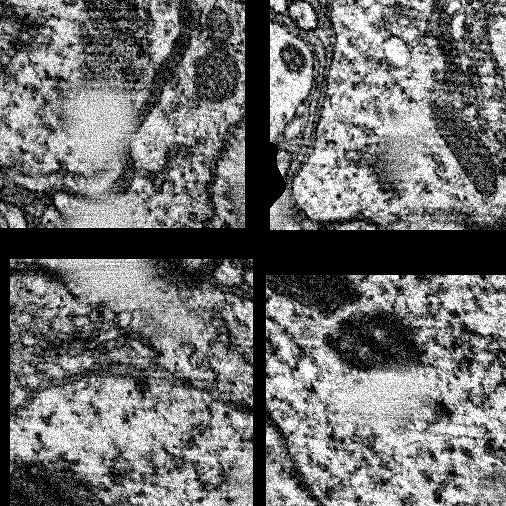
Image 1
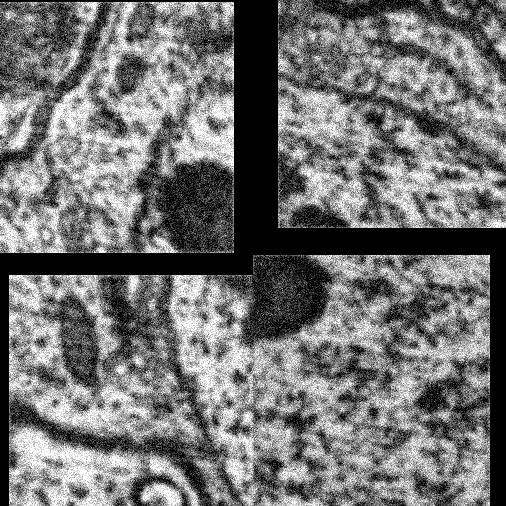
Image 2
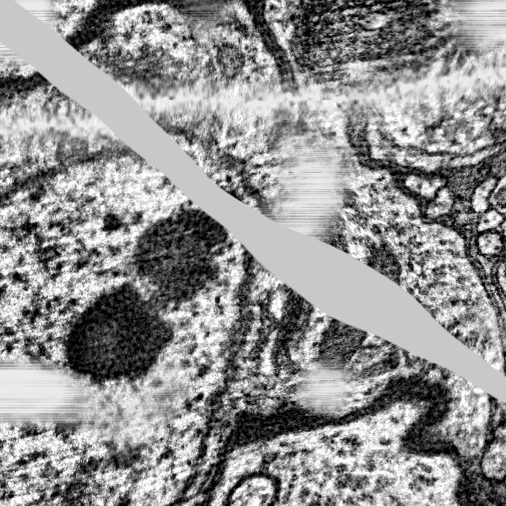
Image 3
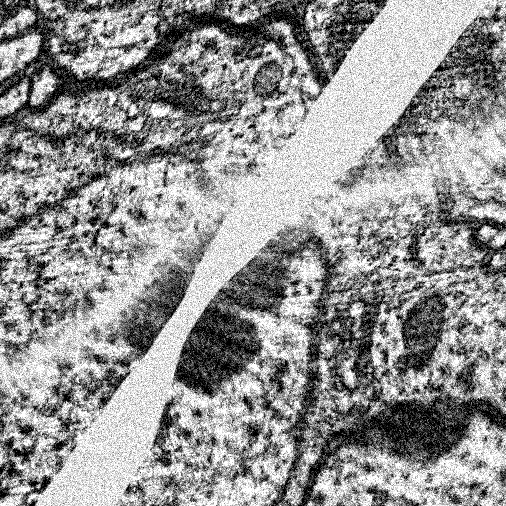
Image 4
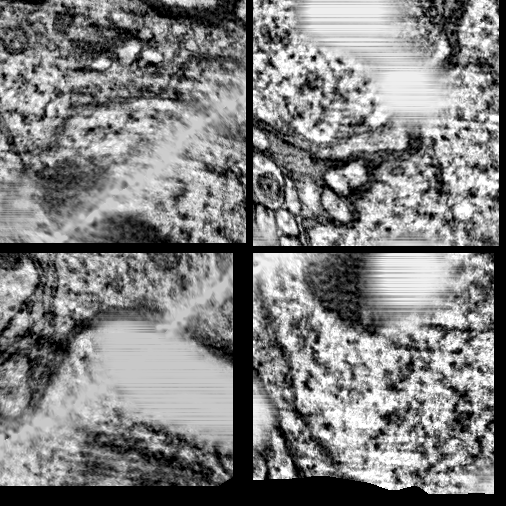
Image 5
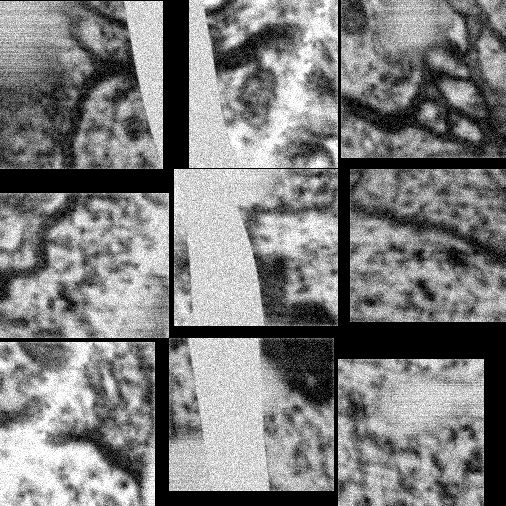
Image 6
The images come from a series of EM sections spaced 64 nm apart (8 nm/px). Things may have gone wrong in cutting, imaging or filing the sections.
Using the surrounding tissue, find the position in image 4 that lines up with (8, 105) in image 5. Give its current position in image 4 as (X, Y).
(260, 157)

